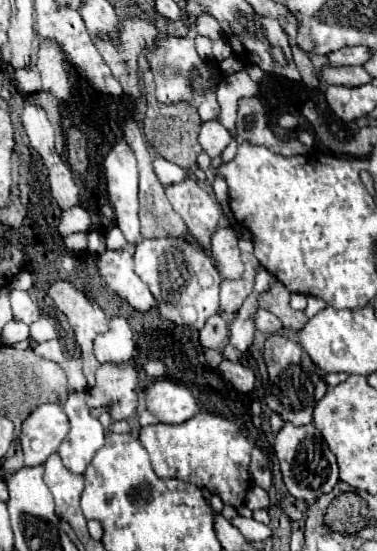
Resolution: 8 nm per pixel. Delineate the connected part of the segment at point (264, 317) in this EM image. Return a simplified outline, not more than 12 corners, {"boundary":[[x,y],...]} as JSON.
{"boundary":[[259,309],[257,329],[263,333],[279,333],[283,329],[273,313]]}

